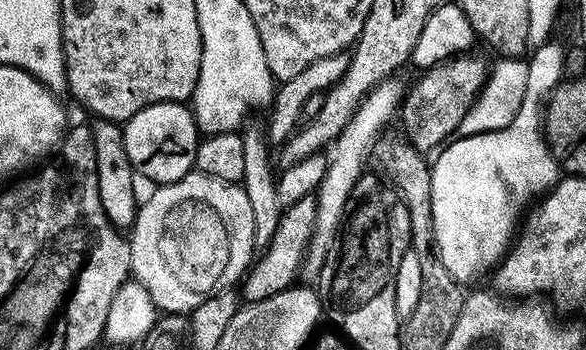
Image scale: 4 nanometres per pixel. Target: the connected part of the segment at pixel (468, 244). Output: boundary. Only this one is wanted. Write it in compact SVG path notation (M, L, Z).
M549 40L534 53L527 68L527 94L515 119L504 130L448 141L430 163L435 249L460 284L499 265L517 233L527 198L538 199L561 177L542 127L541 103L563 78L564 47Z

